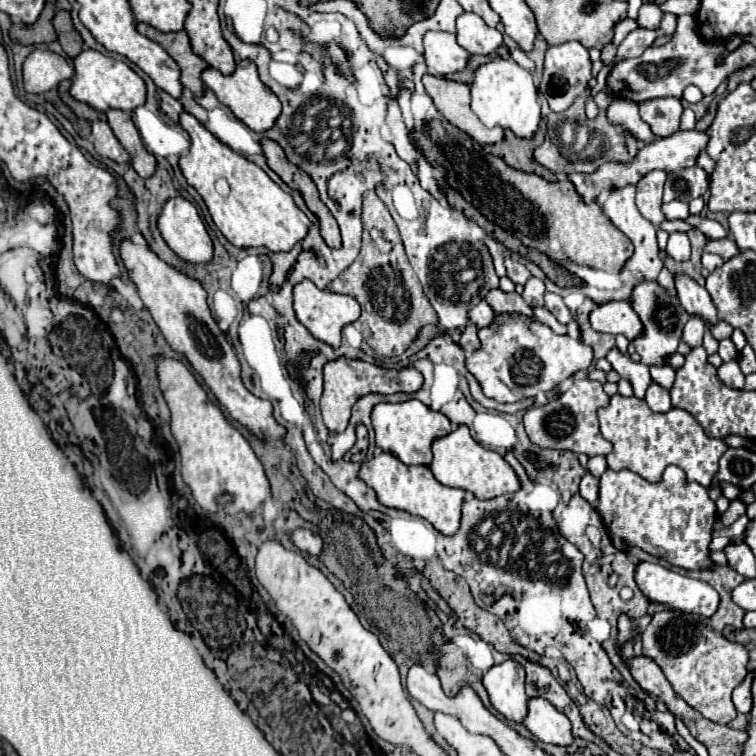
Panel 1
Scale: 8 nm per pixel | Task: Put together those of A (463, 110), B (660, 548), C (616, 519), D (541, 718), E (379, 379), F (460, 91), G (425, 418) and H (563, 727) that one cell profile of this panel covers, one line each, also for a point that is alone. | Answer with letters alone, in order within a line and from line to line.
A F
B C
D H
E
G

